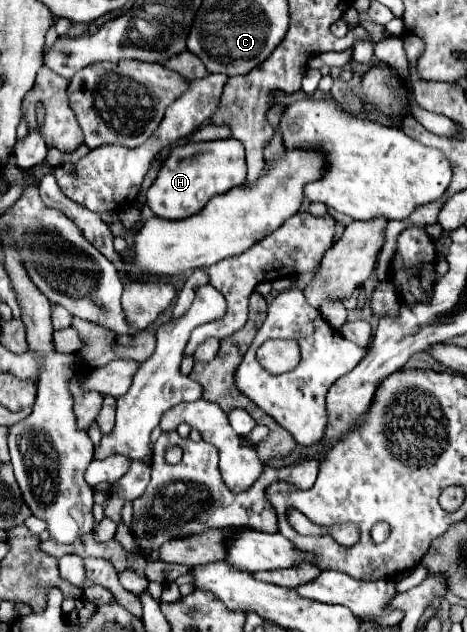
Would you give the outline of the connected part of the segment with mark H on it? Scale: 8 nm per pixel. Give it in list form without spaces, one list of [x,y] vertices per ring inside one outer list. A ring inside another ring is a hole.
[[[233,137],[203,143],[187,141],[179,147],[173,147],[167,159],[161,163],[157,179],[147,191],[147,205],[157,217],[185,219],[199,213],[211,197],[243,185],[245,173],[247,165],[241,141]]]

